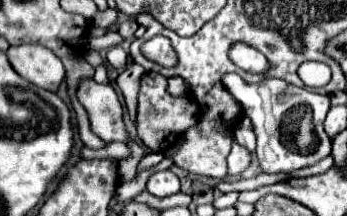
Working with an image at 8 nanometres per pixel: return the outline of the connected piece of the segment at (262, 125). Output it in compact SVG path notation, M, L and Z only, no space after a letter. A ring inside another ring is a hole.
M227 74L223 84L227 84L253 122L257 136L255 152L263 172L287 172L311 166L331 152L331 138L323 130L323 120L331 106L329 96L273 78L265 78L261 84L245 84L237 74Z

